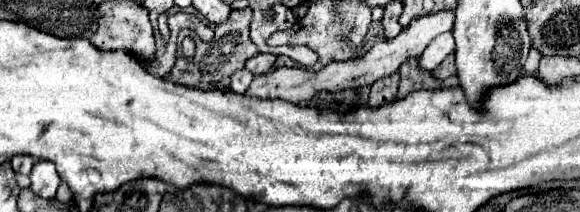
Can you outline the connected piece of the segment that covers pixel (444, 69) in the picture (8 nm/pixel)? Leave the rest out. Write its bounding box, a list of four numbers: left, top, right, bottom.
[434,54,456,80]

